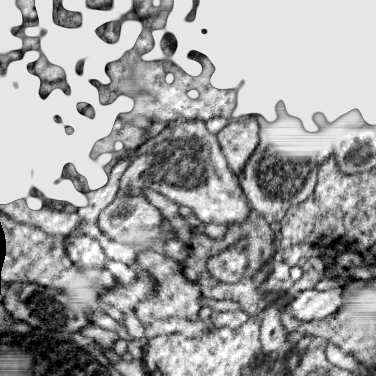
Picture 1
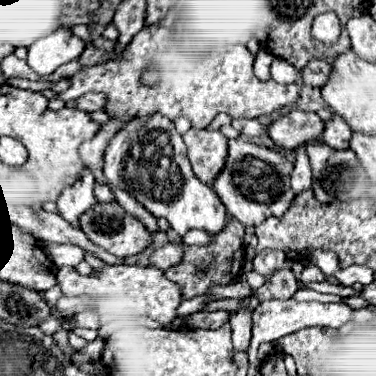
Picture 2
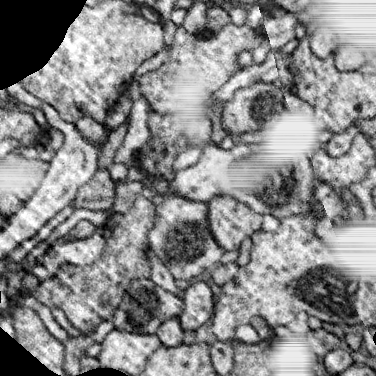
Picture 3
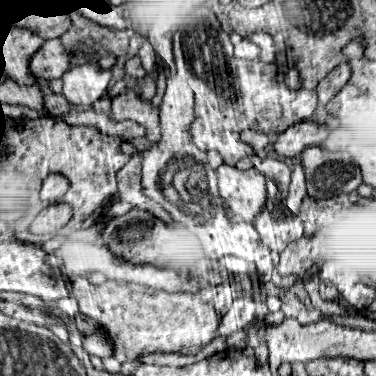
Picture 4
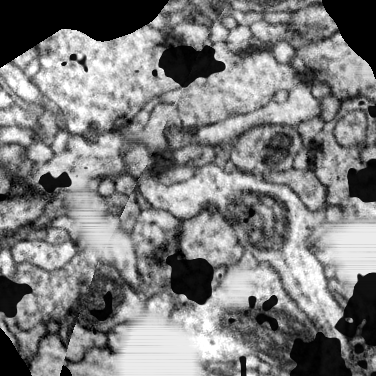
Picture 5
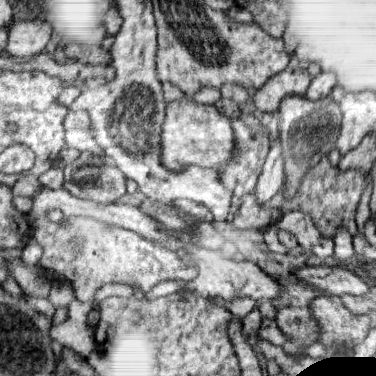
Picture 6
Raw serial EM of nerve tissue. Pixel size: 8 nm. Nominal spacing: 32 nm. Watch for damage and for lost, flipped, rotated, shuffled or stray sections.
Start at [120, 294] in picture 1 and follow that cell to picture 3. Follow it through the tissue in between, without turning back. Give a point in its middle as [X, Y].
[217, 17]

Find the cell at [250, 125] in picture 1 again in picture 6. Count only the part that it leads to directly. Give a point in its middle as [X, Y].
[198, 136]

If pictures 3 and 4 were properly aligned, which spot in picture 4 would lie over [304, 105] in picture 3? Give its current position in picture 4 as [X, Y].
[121, 180]

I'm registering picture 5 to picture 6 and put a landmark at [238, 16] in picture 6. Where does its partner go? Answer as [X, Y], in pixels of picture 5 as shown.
[218, 365]

